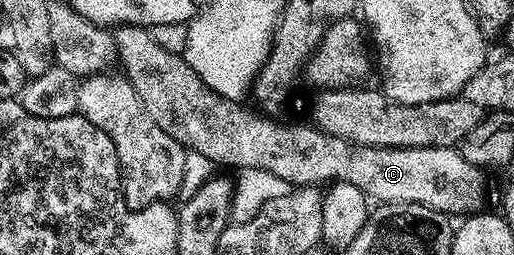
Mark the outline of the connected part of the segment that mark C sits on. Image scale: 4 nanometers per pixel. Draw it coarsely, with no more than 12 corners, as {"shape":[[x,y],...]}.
{"shape":[[145,26],[113,32],[159,130],[232,170],[486,207],[457,148],[376,148],[223,98]]}

